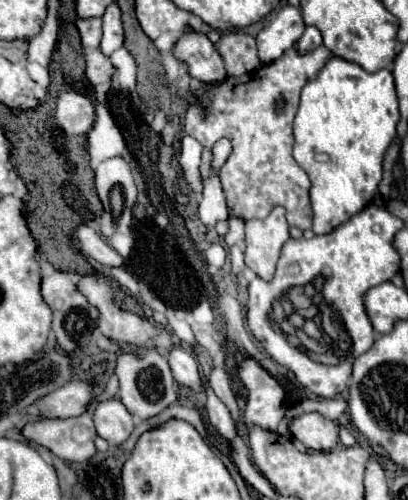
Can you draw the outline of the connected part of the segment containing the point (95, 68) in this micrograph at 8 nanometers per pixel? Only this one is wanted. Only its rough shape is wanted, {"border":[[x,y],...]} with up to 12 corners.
{"border":[[99,49],[87,51],[85,75],[93,85],[111,79],[113,65]]}

